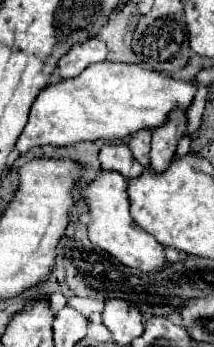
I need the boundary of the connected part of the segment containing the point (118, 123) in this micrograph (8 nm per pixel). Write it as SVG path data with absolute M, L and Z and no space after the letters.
M98 62L88 66L80 76L60 80L58 84L46 86L30 110L30 120L22 130L16 148L24 154L34 146L70 146L84 140L124 140L140 130L156 130L168 120L168 114L176 108L188 110L196 96L196 86L192 82L176 80L168 74L146 70L140 64L124 62Z

